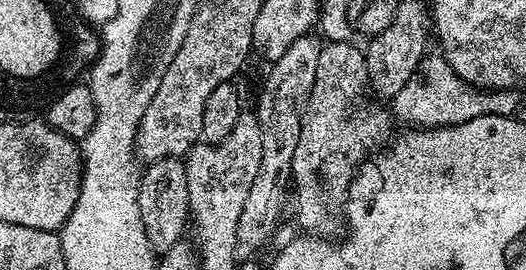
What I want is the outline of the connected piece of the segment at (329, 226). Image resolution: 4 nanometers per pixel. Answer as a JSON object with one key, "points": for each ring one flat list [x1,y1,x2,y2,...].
{"points":[[351,40,327,42,322,47,312,90,307,96,303,114,300,116,300,136,297,148,294,149,291,166,290,181,293,183,293,192,295,188,295,218,299,221,300,228,303,229,300,231,324,240,338,239,344,233,345,207,349,201,349,191,361,167,368,161,367,153,377,149,383,141,386,143,393,134,392,111,390,109,378,110,375,106,366,106,363,103,363,93,366,95,369,90,367,56,360,47,358,50,353,43,354,41]]}

